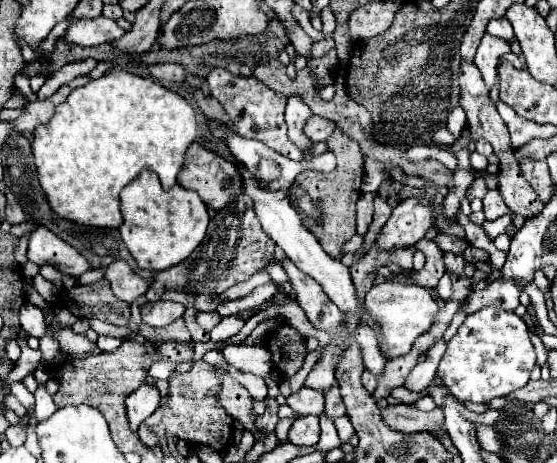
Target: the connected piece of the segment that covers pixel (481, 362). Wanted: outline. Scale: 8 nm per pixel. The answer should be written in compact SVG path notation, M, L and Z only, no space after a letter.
M484 307L464 319L458 333L448 341L446 355L438 365L444 385L458 401L488 403L510 391L524 387L536 365L536 353L526 323L500 307Z

